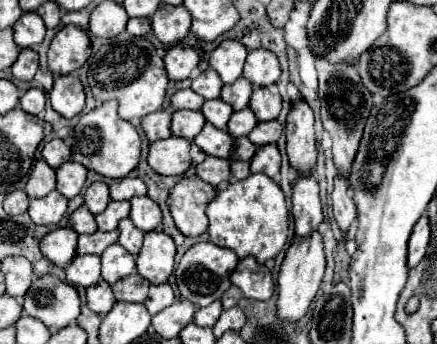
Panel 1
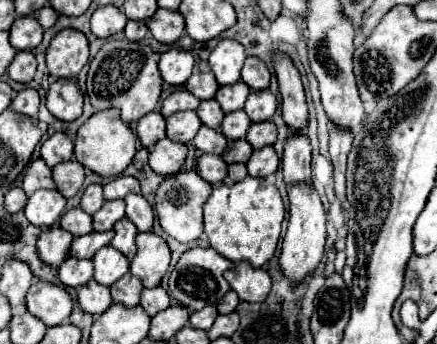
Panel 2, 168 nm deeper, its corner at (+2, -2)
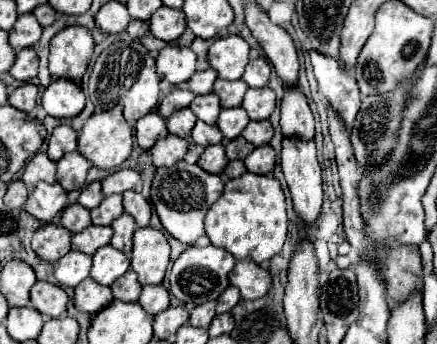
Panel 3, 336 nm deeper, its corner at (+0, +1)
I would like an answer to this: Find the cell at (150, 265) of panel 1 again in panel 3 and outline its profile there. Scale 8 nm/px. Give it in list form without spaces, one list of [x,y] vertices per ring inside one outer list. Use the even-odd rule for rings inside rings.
[[[138,228],[134,232],[132,268],[140,284],[160,284],[170,264],[170,244],[156,228]]]

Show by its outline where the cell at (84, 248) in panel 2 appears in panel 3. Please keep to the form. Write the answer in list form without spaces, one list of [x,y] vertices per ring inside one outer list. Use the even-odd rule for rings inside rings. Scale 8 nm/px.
[[[90,226],[84,232],[72,234],[72,250],[92,256],[100,246],[106,246],[110,238],[112,238],[110,226]]]

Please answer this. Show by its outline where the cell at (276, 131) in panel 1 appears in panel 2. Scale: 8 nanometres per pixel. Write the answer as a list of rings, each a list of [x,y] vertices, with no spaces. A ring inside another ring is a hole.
[[[262,121],[262,123],[252,123],[248,133],[246,133],[246,141],[254,147],[266,147],[266,145],[274,145],[276,141],[276,125],[272,121]]]

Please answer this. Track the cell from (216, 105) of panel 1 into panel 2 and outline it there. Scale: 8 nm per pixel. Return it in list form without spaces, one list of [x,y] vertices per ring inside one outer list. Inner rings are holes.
[[[208,99],[208,101],[202,101],[200,107],[196,109],[200,121],[212,129],[220,129],[220,123],[224,119],[224,111],[222,107],[214,101],[214,99]]]

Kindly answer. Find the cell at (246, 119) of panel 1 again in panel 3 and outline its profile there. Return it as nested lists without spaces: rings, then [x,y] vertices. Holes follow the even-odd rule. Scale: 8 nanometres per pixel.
[[[228,108],[228,110],[220,112],[216,124],[226,140],[234,140],[236,136],[242,134],[242,130],[246,128],[248,122],[250,122],[250,118],[246,116],[244,108]]]

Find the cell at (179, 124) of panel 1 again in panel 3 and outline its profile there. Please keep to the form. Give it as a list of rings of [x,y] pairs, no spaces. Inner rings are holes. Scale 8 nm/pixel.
[[[182,108],[178,112],[174,112],[166,122],[168,126],[168,132],[174,134],[174,136],[180,136],[180,138],[188,138],[194,124],[196,124],[196,114],[190,110],[190,108]]]

